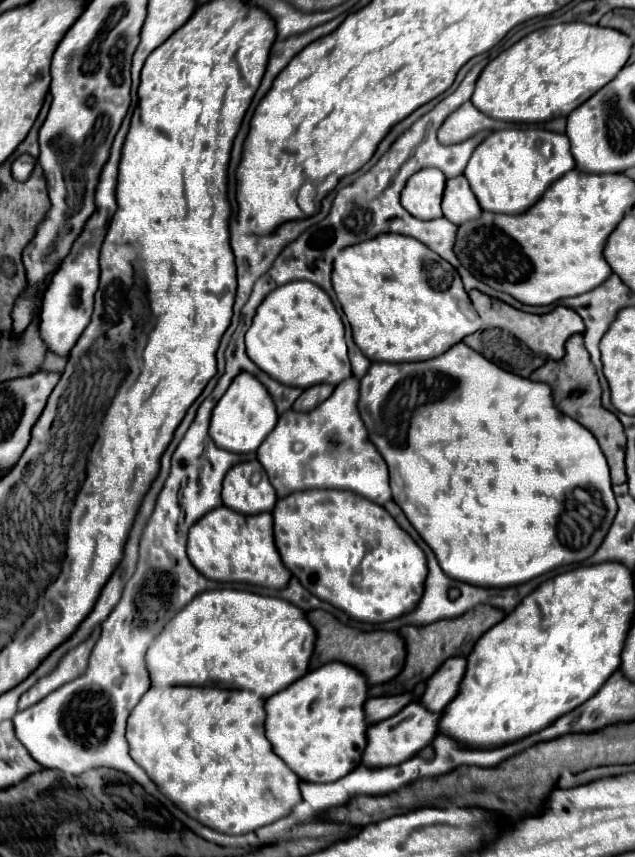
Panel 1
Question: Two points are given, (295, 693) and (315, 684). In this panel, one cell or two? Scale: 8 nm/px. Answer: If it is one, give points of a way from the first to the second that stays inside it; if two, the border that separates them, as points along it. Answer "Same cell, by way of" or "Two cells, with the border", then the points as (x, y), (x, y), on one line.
Same cell, by way of (305, 681)

